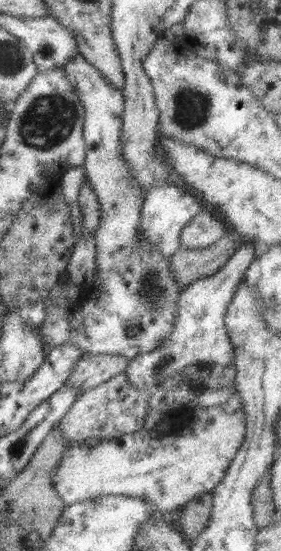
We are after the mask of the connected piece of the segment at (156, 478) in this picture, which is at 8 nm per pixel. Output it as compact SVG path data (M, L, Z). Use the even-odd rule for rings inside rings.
M232 392L230 399L219 406L196 407L194 413L179 422L169 418L154 428L122 435L118 439L101 440L95 446L74 443L67 447L52 476L53 486L64 502L64 506L83 500L111 494L123 494L141 498L156 506L158 513L171 512L182 507L203 493L211 493L225 476L227 467L243 444L246 437L246 418L244 406L238 392Z

